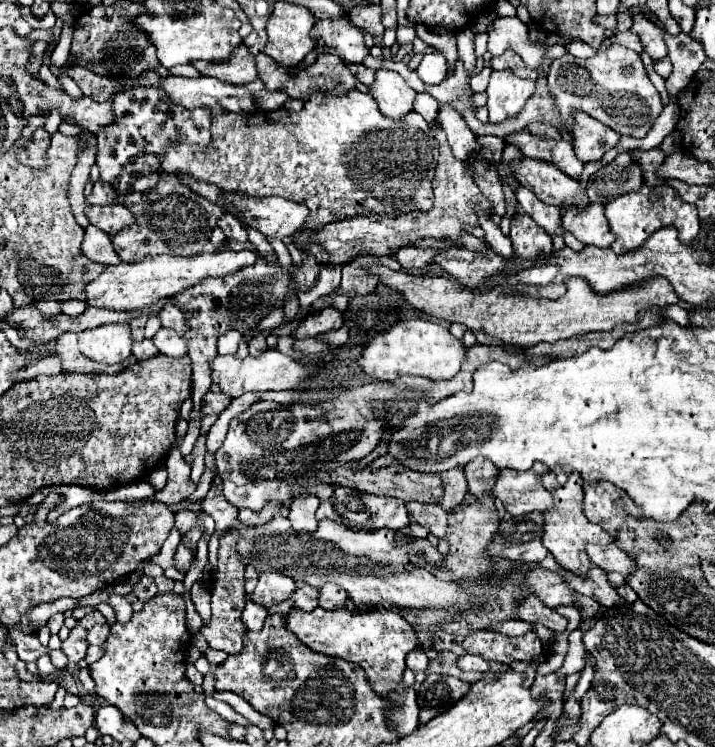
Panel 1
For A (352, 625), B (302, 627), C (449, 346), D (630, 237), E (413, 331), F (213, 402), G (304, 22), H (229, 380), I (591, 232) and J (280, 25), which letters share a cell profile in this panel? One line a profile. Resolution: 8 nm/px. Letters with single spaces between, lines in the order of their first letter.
A B
C E
D
F
G J
H
I

